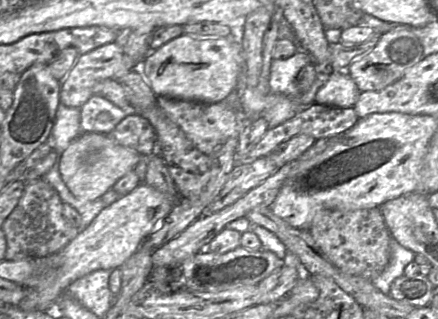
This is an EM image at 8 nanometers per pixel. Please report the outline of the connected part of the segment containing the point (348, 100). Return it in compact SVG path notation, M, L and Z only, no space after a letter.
M346 71L334 72L323 81L315 96L315 103L339 108L353 107L360 91Z

